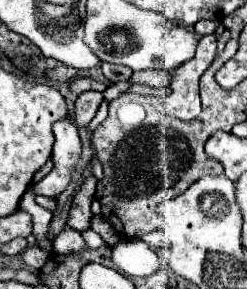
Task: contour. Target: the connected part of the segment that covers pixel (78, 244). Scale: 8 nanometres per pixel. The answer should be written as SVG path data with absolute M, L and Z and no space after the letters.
M66 226L58 236L56 240L52 242L52 250L56 254L76 254L76 252L82 252L86 250L86 242L82 238L80 232L72 230L70 226Z

